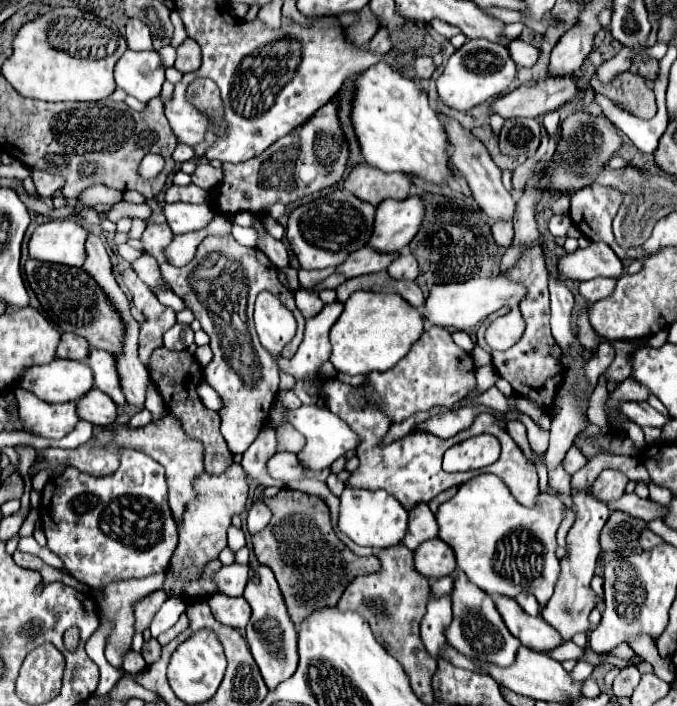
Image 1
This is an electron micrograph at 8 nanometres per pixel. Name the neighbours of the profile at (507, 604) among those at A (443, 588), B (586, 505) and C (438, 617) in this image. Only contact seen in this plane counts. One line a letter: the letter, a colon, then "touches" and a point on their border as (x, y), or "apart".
A: apart
B: touches (552, 626)
C: apart

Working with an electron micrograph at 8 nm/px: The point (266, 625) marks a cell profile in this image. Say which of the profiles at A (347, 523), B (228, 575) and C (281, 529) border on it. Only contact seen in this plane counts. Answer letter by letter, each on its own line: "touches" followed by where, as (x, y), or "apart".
A: apart
B: touches (246, 584)
C: touches (281, 592)

